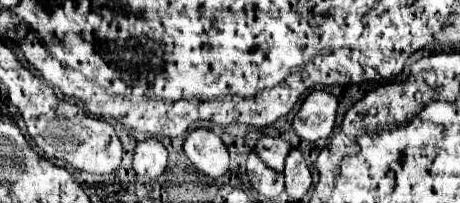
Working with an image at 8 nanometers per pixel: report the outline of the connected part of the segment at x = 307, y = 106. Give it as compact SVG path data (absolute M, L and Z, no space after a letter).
M315 90L305 98L291 126L301 140L317 142L319 138L327 138L331 134L335 126L335 110L337 98L323 90Z

